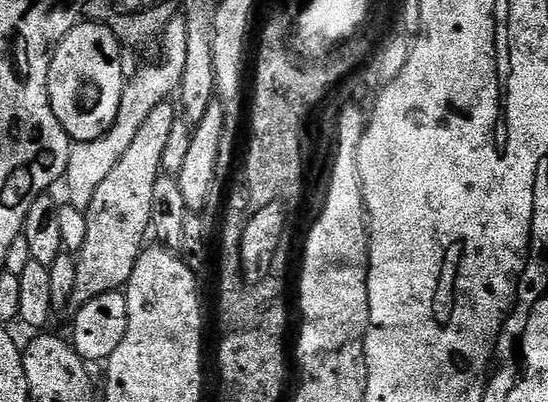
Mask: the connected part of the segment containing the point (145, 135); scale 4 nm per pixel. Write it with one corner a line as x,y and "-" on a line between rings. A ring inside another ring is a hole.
170,101
161,102
156,105
154,110
143,122
138,133
131,140
131,147
127,148
119,163
111,170
110,175
99,188
96,189
95,196
92,197
91,204
86,210
85,219
87,220
87,235
85,242
76,255
76,276
75,285
69,297
68,304
65,307
68,315
75,315
78,309
89,300
94,299
96,295
103,295
109,291
122,289
128,285
131,272
134,271
137,258
144,245
145,234
150,231
151,203
154,196
155,184
162,173
162,156
167,145
169,135
175,120
177,119
176,107

